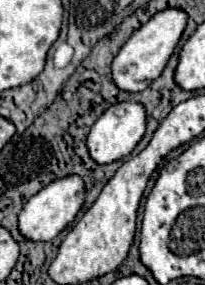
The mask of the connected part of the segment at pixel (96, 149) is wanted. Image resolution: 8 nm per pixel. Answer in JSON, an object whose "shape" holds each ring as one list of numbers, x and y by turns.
{"shape":[[119,102,113,104,101,118,91,126,91,132,87,136,87,150,93,162,97,164,111,164,115,160,121,160,133,152,133,148,139,144,139,140,145,134,145,108,135,102]]}

